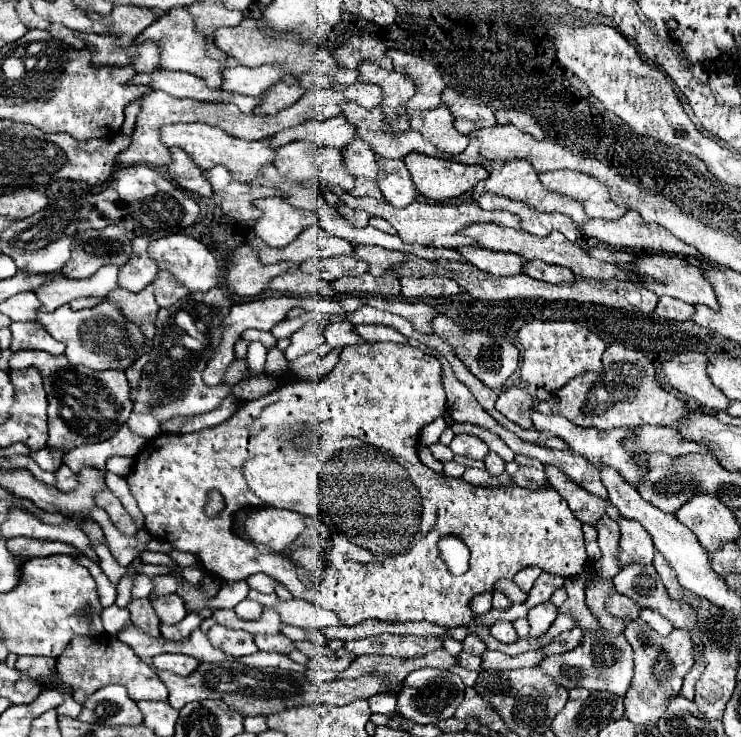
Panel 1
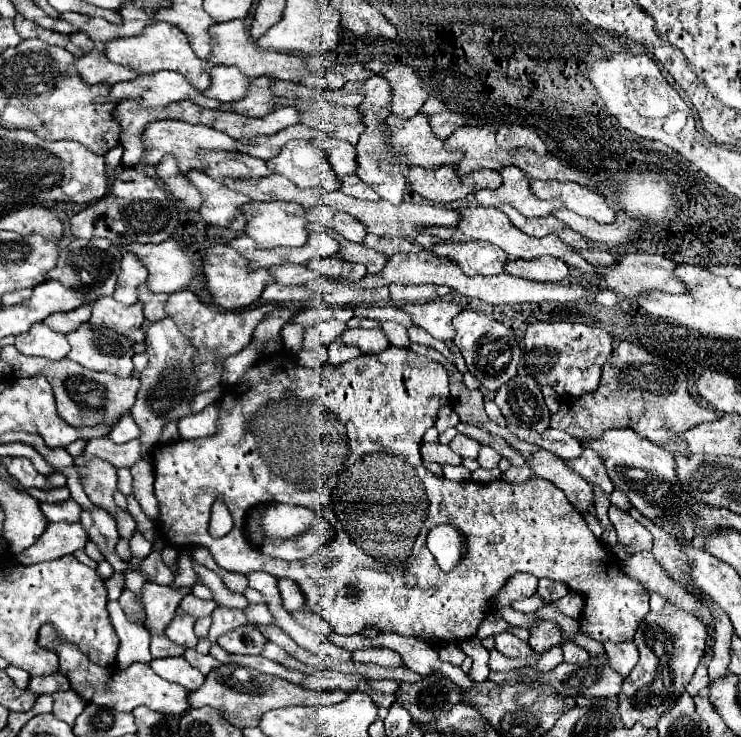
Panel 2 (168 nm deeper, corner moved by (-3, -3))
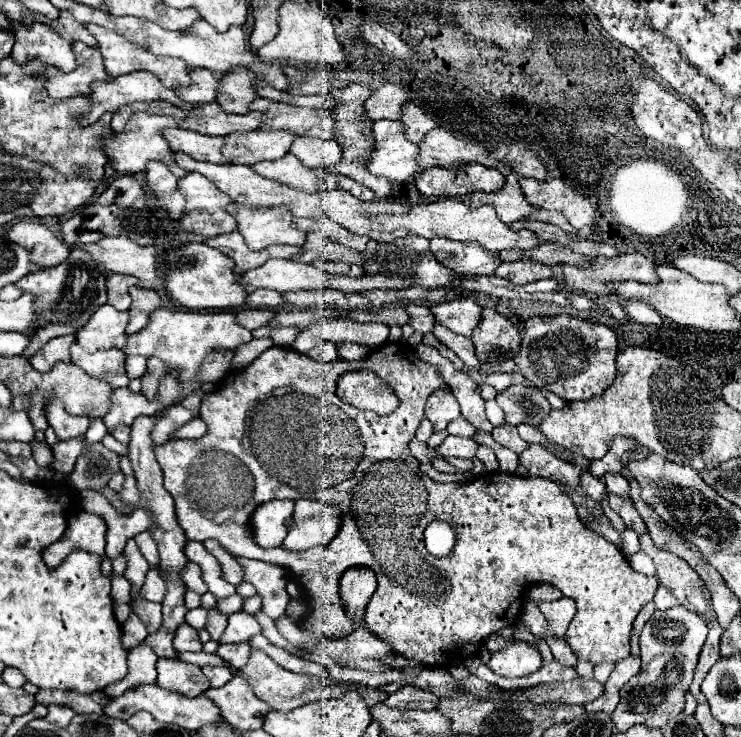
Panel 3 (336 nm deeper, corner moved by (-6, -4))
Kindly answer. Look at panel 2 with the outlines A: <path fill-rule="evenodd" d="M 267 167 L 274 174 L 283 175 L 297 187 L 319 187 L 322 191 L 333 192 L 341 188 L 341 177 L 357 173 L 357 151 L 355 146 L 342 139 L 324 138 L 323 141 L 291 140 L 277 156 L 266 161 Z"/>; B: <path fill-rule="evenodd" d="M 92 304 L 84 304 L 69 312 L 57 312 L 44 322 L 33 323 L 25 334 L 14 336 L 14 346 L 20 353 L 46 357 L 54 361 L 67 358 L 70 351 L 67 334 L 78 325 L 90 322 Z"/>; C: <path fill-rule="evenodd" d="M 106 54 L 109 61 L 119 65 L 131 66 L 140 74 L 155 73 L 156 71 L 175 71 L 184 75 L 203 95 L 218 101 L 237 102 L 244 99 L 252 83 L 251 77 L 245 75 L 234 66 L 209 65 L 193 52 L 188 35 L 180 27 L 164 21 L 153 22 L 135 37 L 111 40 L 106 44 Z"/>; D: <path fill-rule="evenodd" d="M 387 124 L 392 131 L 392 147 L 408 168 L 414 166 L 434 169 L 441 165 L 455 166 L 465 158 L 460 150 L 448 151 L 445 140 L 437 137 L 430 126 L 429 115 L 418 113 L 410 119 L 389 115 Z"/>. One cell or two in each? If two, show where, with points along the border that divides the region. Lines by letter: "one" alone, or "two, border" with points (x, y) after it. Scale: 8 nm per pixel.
A: two, border (316, 143), (326, 155), (332, 169), (340, 177)
B: two, border (44, 323), (55, 330), (66, 334)
C: two, border (209, 65), (207, 71), (211, 82), (202, 92)
D: one

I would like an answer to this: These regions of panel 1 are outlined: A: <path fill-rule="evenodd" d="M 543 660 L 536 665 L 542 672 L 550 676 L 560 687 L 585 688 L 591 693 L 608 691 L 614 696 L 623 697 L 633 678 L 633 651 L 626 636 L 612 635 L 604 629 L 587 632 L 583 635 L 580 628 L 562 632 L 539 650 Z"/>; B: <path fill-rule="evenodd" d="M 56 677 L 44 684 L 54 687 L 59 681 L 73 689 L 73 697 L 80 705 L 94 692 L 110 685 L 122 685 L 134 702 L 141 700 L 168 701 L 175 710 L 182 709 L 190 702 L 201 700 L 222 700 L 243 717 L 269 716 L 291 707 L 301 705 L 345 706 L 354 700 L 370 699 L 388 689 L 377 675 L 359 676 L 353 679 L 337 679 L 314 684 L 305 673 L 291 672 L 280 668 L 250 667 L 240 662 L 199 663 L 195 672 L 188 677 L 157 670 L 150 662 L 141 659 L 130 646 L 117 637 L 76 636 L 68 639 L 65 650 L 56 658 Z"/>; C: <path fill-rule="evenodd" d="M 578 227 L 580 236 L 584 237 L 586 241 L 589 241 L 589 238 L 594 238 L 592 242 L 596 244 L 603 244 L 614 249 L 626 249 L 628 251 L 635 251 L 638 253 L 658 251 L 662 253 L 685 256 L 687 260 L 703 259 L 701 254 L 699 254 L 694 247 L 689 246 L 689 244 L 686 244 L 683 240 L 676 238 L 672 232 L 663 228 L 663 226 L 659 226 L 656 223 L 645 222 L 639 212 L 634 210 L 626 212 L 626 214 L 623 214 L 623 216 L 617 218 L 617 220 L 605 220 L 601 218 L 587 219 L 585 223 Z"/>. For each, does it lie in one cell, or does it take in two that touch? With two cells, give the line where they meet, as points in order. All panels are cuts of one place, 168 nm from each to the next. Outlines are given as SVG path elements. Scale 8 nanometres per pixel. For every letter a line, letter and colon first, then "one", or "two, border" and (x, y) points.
A: two, border (583, 635), (580, 641), (568, 651), (543, 658)
B: two, border (155, 669), (155, 673), (167, 687), (168, 700)
C: one

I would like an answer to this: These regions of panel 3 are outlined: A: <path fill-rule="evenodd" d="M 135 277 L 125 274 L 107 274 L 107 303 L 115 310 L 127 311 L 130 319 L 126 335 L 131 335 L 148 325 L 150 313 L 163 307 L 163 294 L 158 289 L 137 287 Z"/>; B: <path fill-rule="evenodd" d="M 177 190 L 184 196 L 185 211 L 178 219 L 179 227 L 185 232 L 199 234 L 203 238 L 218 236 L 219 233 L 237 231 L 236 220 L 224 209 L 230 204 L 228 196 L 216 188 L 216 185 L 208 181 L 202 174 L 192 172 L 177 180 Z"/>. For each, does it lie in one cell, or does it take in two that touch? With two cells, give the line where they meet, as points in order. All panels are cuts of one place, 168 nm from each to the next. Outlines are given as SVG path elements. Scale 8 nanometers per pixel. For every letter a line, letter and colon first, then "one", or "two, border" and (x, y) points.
A: two, border (136, 286), (133, 285), (128, 289), (130, 303), (129, 308), (126, 310)
B: one

